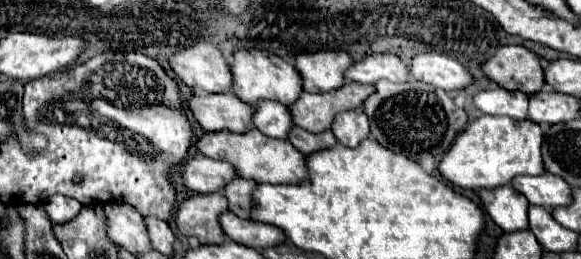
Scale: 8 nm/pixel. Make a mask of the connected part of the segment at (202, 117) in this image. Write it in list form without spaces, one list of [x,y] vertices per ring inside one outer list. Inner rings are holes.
[[[233,92],[207,94],[207,96],[197,94],[189,100],[189,108],[193,110],[195,120],[207,132],[229,130],[243,134],[253,128],[255,108],[241,102],[239,96],[235,96]]]

